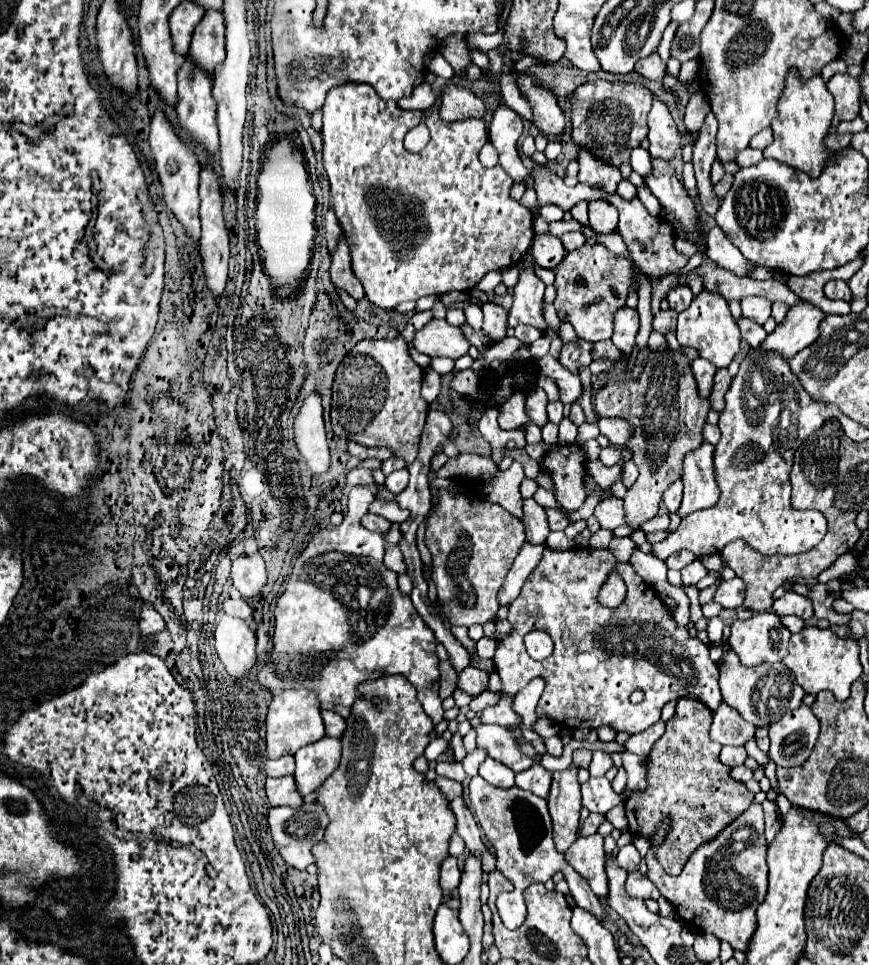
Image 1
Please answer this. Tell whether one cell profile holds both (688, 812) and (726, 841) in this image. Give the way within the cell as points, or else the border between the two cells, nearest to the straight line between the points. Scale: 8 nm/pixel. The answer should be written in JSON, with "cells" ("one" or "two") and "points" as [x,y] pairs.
{"cells":"two","points":[[679,874],[681,874],[686,861],[696,849],[706,844],[706,841],[714,840],[725,828],[729,827],[729,824],[734,823],[754,803]]}

